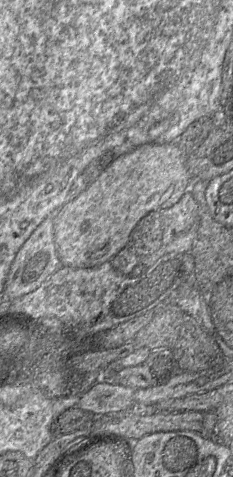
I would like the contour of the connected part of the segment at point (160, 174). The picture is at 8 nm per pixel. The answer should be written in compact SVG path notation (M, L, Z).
M176 143L143 144L116 157L78 197L59 209L54 219L57 254L63 266L94 268L111 261L128 244L130 234L141 218L152 211L162 211L176 204L186 192L192 192L194 180L186 165L187 155Z

